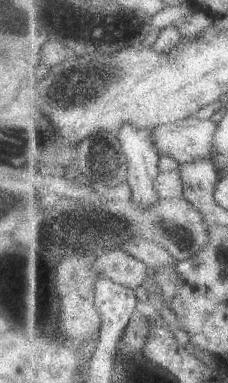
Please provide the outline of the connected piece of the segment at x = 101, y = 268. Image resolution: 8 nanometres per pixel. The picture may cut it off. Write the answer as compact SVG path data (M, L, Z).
M123 248L104 250L96 260L96 268L100 277L110 278L133 289L142 286L152 272L144 260L128 254Z

